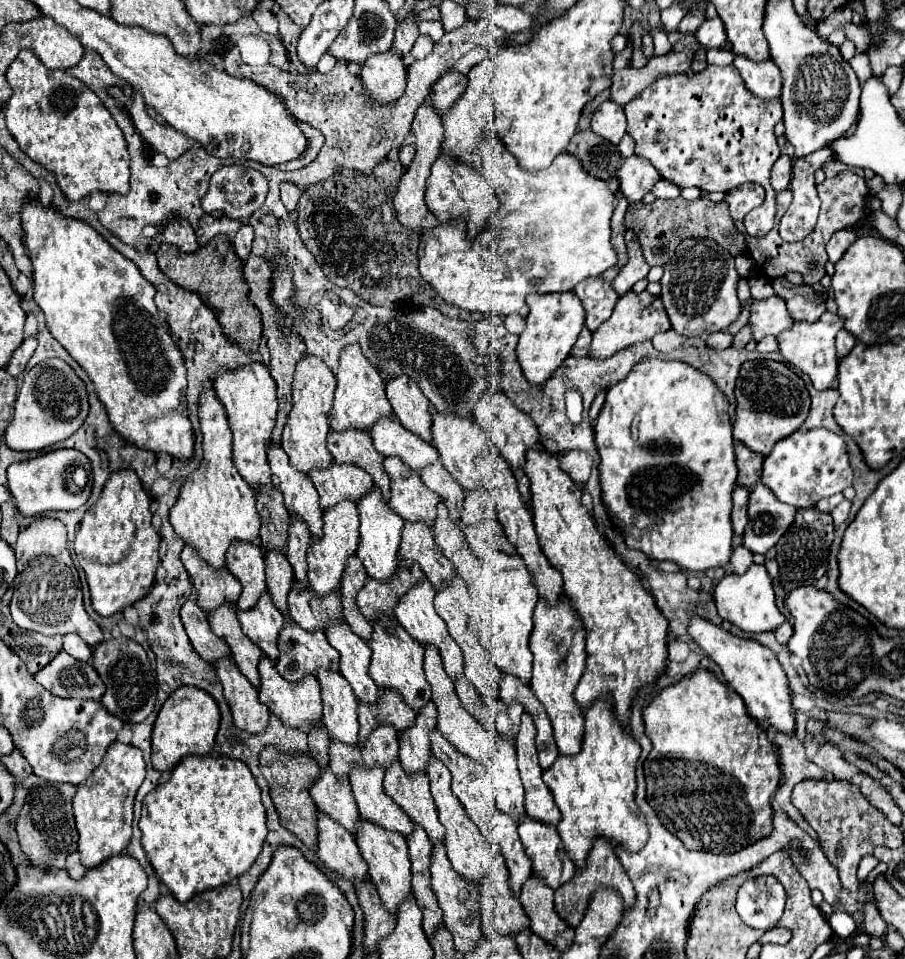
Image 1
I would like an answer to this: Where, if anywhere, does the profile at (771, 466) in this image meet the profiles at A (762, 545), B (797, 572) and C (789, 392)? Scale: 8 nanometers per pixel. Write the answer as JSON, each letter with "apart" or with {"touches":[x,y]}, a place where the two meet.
{"A":{"touches":[776,496]},"B":{"touches":[806,507]},"C":{"touches":[781,440]}}

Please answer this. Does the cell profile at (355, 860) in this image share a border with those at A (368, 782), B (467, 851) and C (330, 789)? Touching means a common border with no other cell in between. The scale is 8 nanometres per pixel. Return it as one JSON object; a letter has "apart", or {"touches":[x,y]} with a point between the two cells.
{"A":"apart","B":"apart","C":{"touches":[337,822]}}

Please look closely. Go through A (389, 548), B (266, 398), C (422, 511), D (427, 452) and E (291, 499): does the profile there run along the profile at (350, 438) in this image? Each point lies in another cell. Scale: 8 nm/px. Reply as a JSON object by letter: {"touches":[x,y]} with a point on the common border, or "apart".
{"A":{"touches":[381,493]},"B":"apart","C":{"touches":[389,479]},"D":{"touches":[374,446]},"E":"apart"}

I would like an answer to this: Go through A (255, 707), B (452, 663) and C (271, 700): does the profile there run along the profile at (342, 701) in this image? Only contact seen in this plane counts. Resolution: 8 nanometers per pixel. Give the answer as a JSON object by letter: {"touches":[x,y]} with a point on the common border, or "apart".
{"A":"apart","B":"apart","C":{"touches":[321,698]}}

